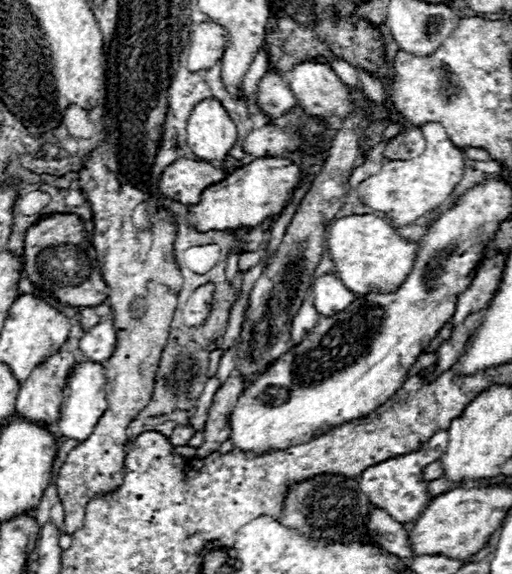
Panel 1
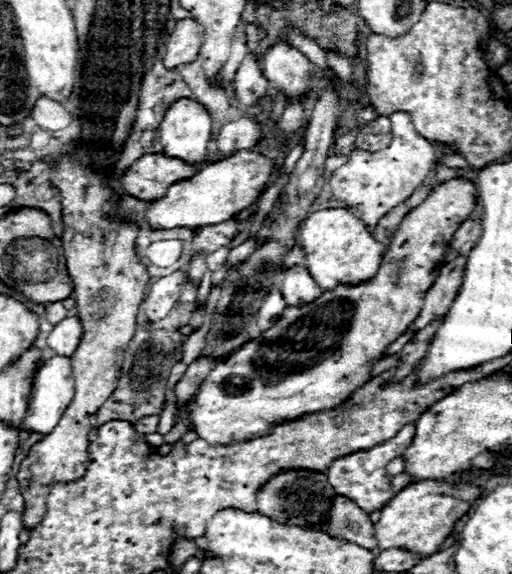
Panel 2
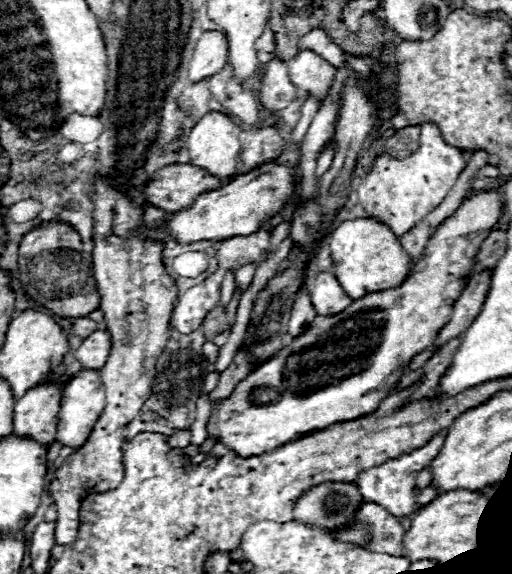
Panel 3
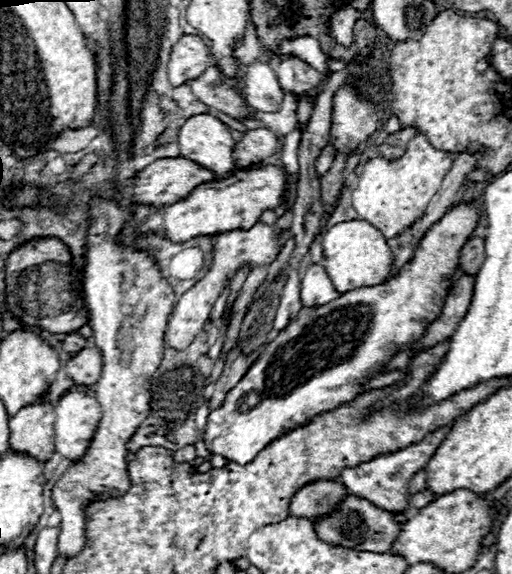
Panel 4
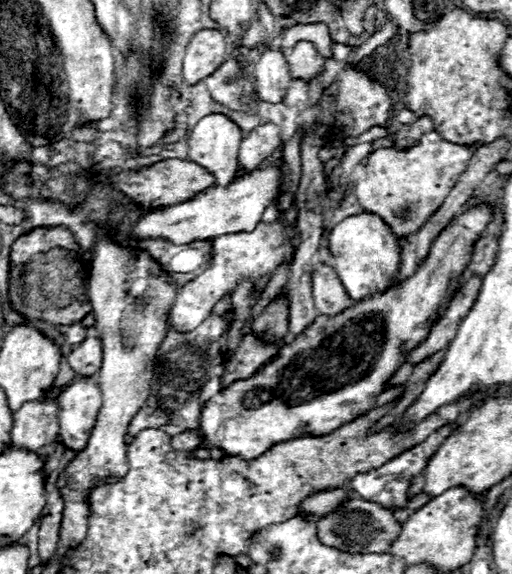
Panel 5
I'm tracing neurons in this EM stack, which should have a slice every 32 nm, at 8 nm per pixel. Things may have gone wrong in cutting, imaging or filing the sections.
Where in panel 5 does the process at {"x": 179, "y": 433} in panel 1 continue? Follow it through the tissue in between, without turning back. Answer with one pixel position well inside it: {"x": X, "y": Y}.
{"x": 188, "y": 441}

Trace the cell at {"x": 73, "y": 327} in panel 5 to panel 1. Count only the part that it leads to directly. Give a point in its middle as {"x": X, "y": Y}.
{"x": 88, "y": 317}

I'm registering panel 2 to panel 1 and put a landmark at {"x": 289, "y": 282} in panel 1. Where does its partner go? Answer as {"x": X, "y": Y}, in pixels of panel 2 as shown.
{"x": 259, "y": 274}

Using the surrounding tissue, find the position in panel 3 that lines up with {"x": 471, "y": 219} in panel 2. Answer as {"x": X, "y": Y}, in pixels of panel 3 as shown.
{"x": 501, "y": 227}

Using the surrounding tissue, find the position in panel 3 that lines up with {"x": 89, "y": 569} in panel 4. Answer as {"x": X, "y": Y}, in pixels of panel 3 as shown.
{"x": 83, "y": 561}

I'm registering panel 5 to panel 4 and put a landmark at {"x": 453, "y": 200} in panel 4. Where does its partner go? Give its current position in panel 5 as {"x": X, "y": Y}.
{"x": 472, "y": 192}

